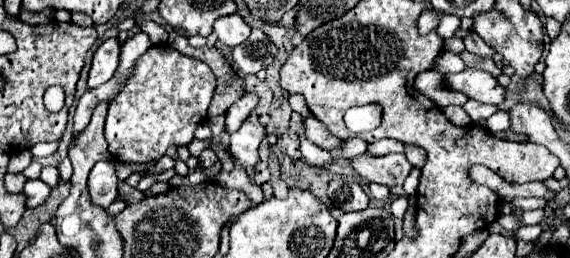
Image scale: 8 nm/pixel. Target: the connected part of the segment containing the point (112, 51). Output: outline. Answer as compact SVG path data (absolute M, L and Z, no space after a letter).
M107 39L97 47L91 69L89 69L89 79L87 79L87 85L91 89L103 85L105 81L109 81L113 77L113 73L117 71L117 65L119 65L119 53L121 53L121 49L119 49L117 39Z

